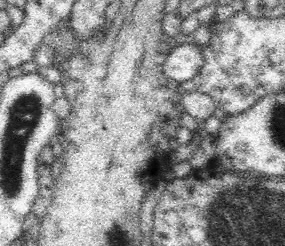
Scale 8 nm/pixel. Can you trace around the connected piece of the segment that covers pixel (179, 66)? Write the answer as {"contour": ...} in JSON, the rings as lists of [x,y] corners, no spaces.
{"contour":[[[182,40],[178,46],[171,48],[163,63],[163,72],[174,85],[194,80],[203,66],[204,56],[199,46]]]}

